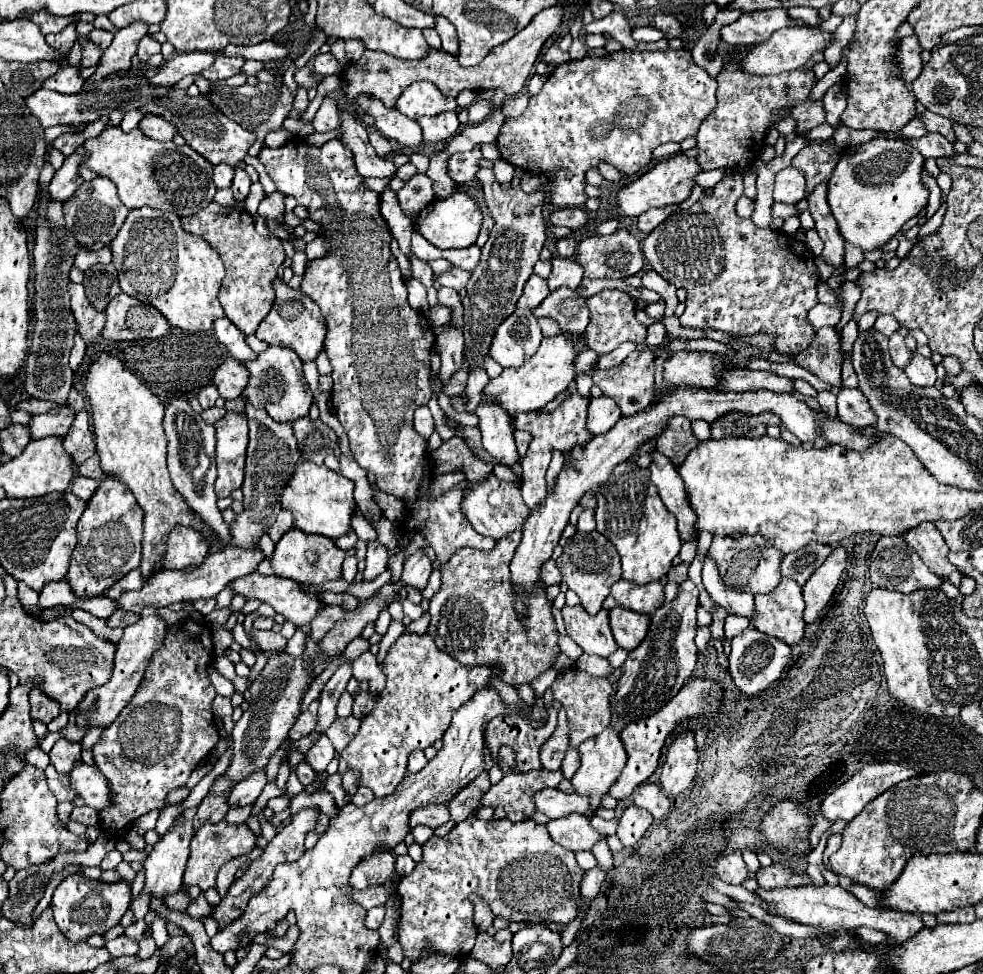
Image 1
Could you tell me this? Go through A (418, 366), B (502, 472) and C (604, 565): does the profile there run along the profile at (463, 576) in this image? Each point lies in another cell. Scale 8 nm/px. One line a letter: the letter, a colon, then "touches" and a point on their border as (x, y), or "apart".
A: touches (472, 548)
B: apart
C: apart

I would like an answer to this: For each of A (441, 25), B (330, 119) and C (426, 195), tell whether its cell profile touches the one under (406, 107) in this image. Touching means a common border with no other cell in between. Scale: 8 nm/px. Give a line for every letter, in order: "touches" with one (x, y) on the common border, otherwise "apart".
A: apart
B: apart
C: apart

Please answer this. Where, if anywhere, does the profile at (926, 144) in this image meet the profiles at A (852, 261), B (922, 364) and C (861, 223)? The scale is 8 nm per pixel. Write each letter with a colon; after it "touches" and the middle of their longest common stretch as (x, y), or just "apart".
A: apart
B: apart
C: touches (914, 147)

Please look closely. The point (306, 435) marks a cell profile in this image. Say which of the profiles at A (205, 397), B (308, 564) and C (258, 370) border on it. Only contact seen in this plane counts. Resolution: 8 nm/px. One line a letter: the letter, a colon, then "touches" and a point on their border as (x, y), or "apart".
A: apart
B: apart
C: touches (299, 418)

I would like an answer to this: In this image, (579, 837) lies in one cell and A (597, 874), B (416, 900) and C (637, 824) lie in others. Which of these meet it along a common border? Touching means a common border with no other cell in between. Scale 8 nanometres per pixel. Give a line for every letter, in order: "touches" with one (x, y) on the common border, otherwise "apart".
A: apart
B: touches (556, 841)
C: apart

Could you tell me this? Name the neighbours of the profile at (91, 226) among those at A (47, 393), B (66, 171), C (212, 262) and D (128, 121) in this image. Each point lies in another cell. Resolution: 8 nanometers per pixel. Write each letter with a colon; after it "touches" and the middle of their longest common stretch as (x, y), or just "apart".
A: touches (66, 225)
B: touches (72, 193)
C: touches (119, 228)
D: apart

